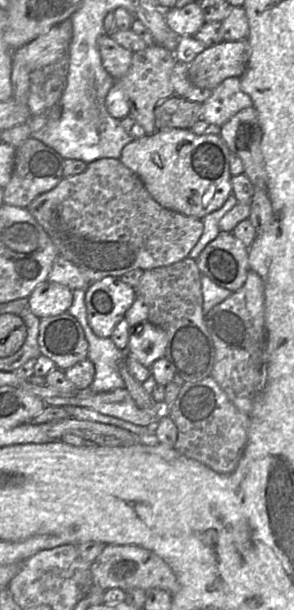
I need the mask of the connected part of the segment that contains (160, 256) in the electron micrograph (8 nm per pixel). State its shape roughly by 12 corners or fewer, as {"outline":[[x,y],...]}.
{"outline":[[119,159],[27,207],[89,284],[186,258],[201,219]]}

